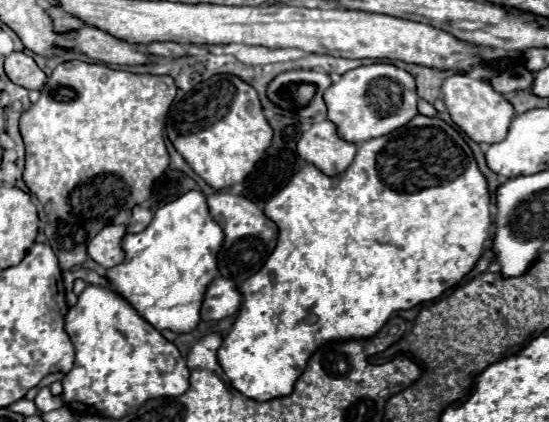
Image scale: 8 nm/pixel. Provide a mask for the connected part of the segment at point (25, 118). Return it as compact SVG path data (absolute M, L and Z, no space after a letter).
M69 61L53 71L39 101L21 115L19 131L25 143L23 181L41 203L39 219L45 223L45 237L59 259L61 271L81 265L87 259L89 239L105 225L125 225L127 213L151 197L153 183L169 167L163 127L175 93L175 79L167 75L137 75L115 71L107 65Z

